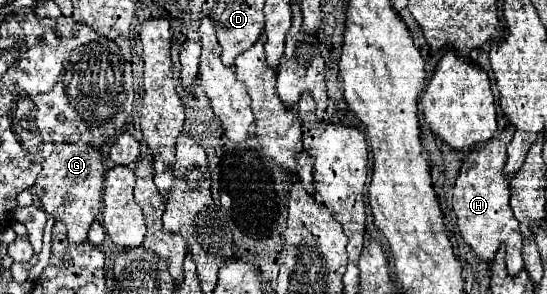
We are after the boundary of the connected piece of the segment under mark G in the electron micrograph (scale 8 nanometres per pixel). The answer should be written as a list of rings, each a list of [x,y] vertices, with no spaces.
[[[65,142],[43,160],[43,170],[39,172],[33,192],[41,200],[45,212],[55,220],[67,226],[67,238],[71,246],[79,246],[87,242],[89,226],[95,222],[101,210],[101,190],[103,190],[103,176],[105,166],[101,162],[99,150],[91,148],[83,142]]]

